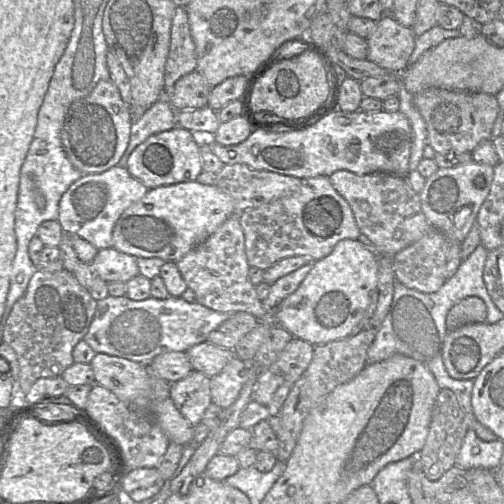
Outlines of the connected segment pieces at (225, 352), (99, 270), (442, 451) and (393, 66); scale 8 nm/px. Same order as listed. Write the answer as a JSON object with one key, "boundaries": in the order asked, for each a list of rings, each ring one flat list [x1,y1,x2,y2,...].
{"boundaries":[[[207,341,196,344,187,350,194,371,208,377,217,375,236,355,233,349,226,349]],[[110,247,98,250,94,260,90,263,95,275,110,282,126,283,139,275,136,257]],[[440,389,432,411,429,433,419,457,423,465,423,472,429,480,438,480,455,465,463,439,470,429,474,430,479,439,483,441,492,442,498,439,490,429,476,419,473,413,468,414,462,409,457,396,452,390]],[[384,15,367,39,367,60,394,74,401,74,407,68,416,37,410,27,402,26,392,15]]]}

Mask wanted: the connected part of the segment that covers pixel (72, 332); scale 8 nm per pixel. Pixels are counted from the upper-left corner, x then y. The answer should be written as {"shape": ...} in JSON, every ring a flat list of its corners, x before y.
{"shape":[[37,268,25,294,13,305,3,331,3,341,18,357,21,401,36,380,61,377,74,363,73,350,87,334,96,309,97,301,79,284,73,273,65,269,46,272]]}

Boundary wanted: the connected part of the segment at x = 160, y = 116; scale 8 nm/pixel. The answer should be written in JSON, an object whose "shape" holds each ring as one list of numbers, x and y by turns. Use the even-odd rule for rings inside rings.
{"shape":[[163,95,141,117,133,119,128,146,117,166,126,168,130,154,139,144,150,136,171,130,177,125,177,111]]}

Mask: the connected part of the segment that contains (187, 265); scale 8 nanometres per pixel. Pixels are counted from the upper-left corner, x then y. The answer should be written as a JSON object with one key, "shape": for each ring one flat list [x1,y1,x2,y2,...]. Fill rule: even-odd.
{"shape":[[238,213,228,217,212,235,191,249,176,264,188,288,196,294,199,304,219,312,247,312,256,317,260,323,269,326,278,325,274,310,263,306,255,286,249,280,250,266]]}

